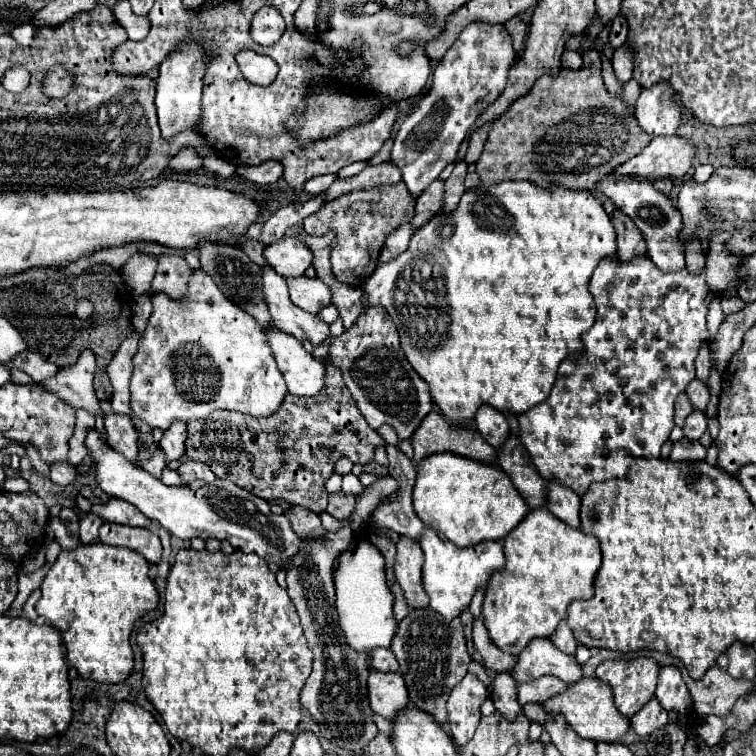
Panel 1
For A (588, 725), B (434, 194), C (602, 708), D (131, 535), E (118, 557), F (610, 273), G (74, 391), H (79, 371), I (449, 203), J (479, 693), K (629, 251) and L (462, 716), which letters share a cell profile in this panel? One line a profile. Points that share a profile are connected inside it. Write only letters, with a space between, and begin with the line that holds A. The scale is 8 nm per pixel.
A C
B
D
E
F
G H
I
J L
K

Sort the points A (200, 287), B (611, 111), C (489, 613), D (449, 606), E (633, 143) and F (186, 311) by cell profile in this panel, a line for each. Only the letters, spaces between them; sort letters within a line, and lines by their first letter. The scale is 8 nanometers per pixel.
A F
B E
C
D

